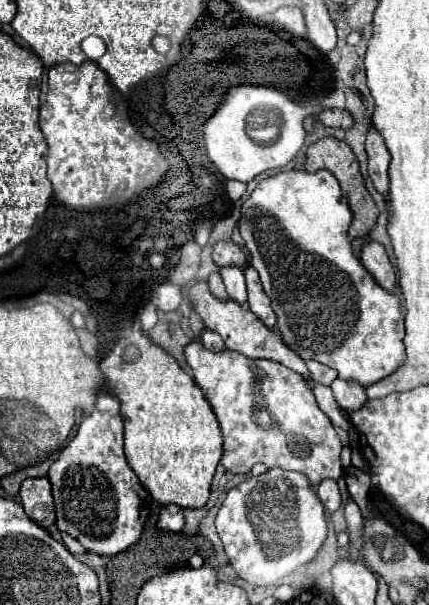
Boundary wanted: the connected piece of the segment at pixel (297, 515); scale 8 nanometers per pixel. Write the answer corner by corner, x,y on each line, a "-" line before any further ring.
269,469
259,479
233,487
217,513
215,525
235,573
261,587
277,585
299,565
313,561
327,537
325,507
307,477
283,469

